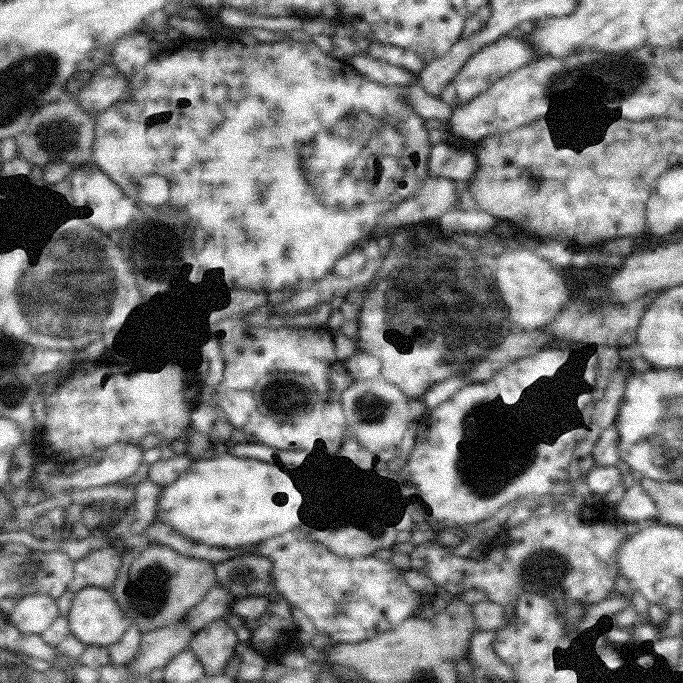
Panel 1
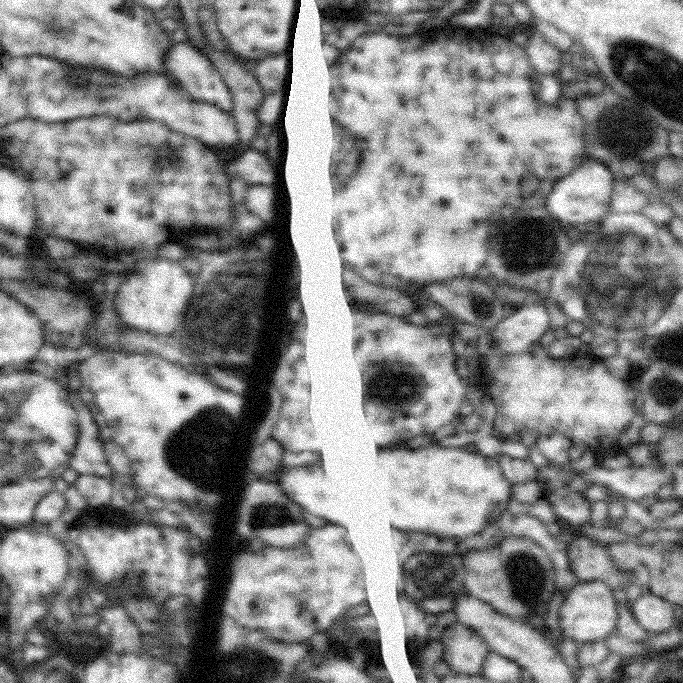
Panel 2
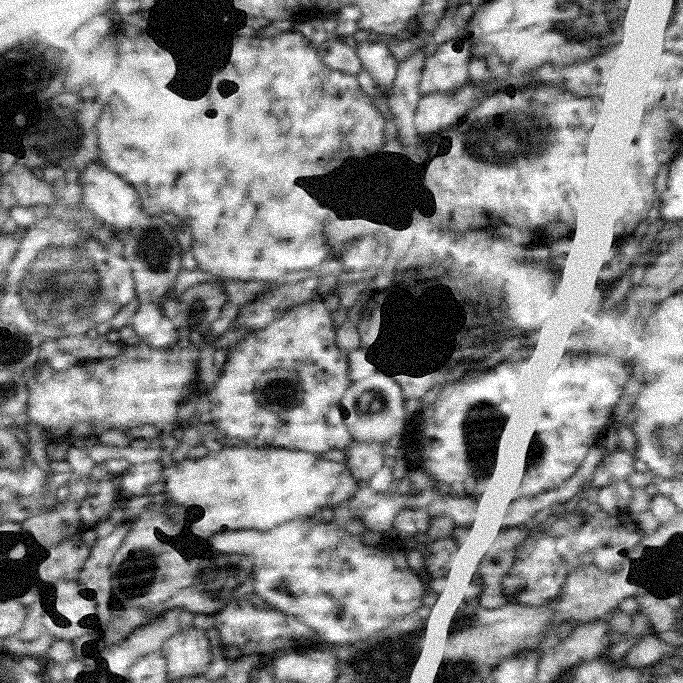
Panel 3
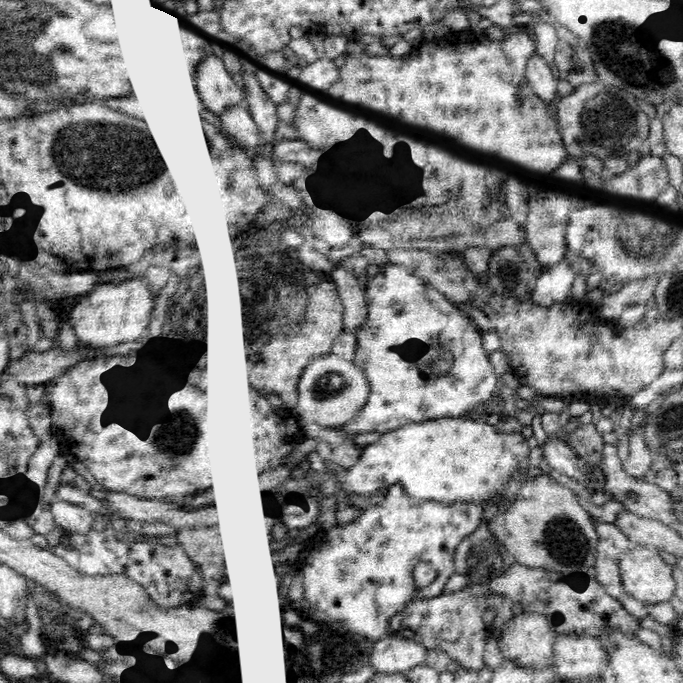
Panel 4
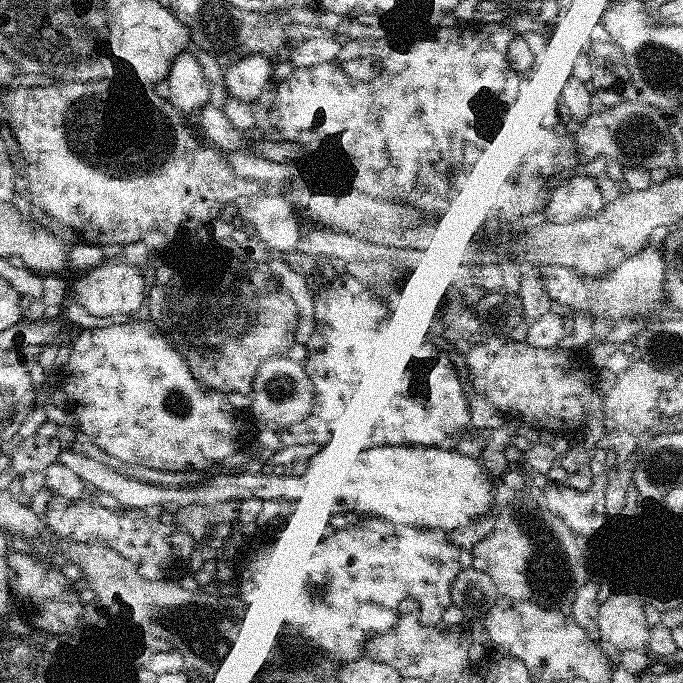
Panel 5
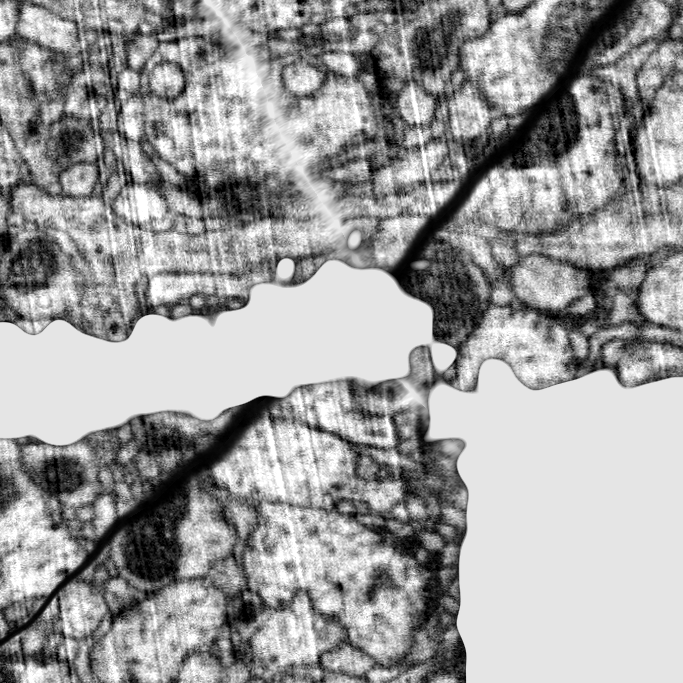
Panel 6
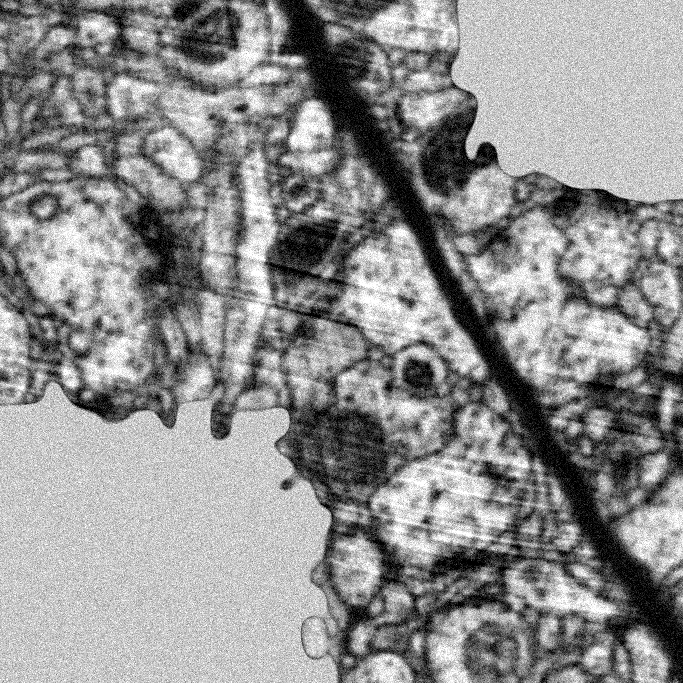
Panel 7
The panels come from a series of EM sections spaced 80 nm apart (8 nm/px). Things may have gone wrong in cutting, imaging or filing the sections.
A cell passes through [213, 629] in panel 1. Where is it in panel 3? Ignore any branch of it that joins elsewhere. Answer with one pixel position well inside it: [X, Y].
[185, 655]

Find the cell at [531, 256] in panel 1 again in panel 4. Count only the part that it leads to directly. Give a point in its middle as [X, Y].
[106, 315]

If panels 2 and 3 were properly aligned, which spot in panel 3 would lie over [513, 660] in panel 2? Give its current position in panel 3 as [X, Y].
[144, 660]

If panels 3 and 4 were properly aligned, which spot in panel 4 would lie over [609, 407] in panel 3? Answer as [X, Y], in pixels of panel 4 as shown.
[60, 426]

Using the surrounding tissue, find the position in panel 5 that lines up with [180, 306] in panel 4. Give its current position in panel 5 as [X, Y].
[173, 289]

